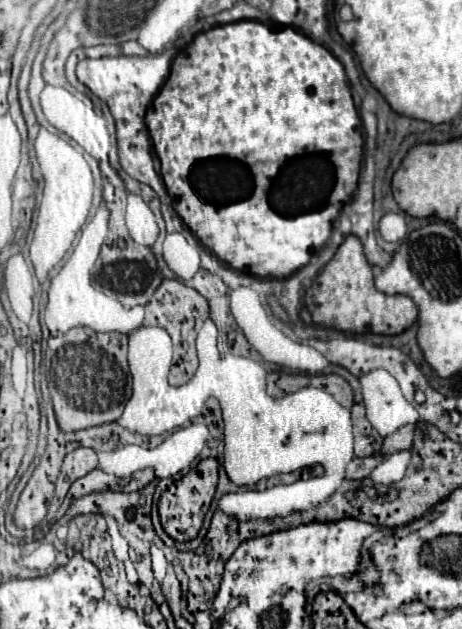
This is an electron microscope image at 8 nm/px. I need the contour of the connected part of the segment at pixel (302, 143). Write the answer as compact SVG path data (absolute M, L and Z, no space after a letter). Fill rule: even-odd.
M240 20L224 26L214 26L206 32L194 36L192 44L178 52L172 72L152 102L152 110L148 114L148 130L154 142L156 156L160 160L160 172L168 194L172 198L172 206L182 218L182 222L200 238L200 242L212 250L222 262L232 266L234 270L242 270L246 274L254 274L260 278L288 278L298 268L310 262L312 252L320 250L332 234L332 224L338 218L342 206L352 198L358 182L360 162L362 162L362 126L360 116L356 112L344 66L336 60L332 52L324 46L312 42L308 36L294 28L284 28L276 24L262 24L256 20Z

